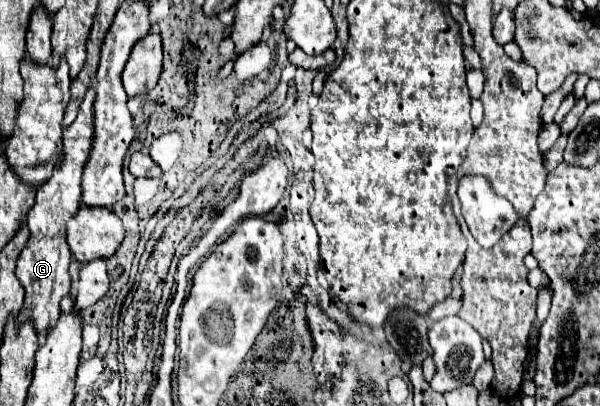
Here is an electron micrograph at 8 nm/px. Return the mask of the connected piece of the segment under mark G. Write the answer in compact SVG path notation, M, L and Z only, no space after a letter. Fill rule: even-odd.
M94 88L86 92L86 98L80 106L78 118L70 128L64 130L64 150L58 166L54 166L54 174L50 182L44 182L36 192L36 204L30 208L28 214L28 228L30 228L30 240L26 248L22 250L18 264L16 264L16 276L20 284L26 290L22 314L18 314L18 322L32 322L34 330L48 332L56 320L60 318L60 300L70 294L70 274L68 266L72 262L72 252L66 242L66 222L76 216L80 208L80 180L82 170L86 164L86 158L90 154L90 138L94 134Z

